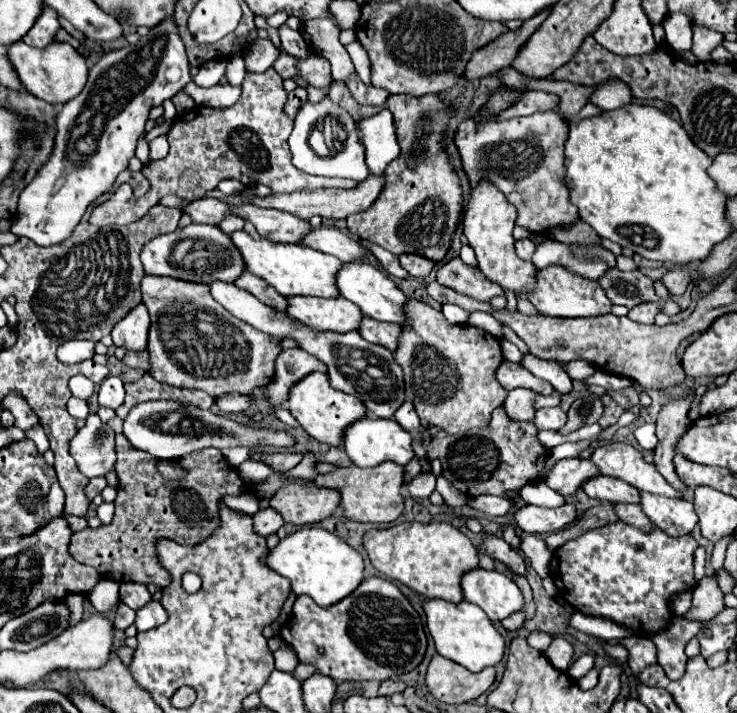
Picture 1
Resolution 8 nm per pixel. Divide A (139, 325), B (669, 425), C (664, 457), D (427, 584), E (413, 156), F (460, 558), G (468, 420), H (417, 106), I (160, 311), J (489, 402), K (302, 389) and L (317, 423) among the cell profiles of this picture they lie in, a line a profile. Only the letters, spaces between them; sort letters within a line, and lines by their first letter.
A
B C
D F
E H
G J
I
K L

